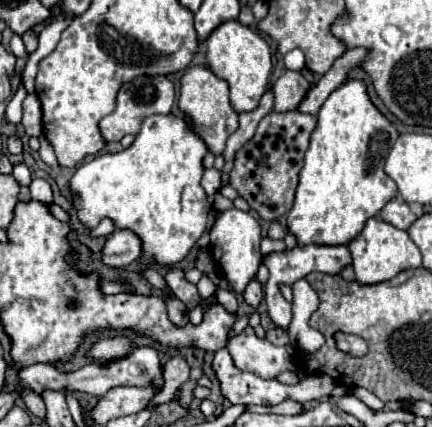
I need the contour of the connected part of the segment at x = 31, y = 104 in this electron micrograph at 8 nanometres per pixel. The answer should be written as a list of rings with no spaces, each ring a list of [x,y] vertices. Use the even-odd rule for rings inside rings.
[[[28,94],[24,98],[24,114],[22,114],[22,126],[28,136],[40,136],[42,134],[42,108],[36,98],[36,94]]]

